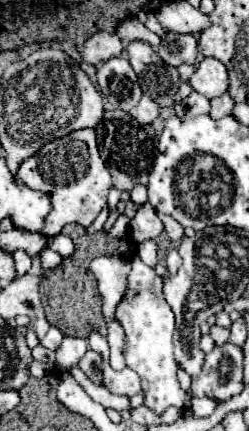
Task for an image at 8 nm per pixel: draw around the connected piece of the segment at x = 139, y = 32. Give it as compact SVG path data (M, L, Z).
M123 20L121 26L117 28L117 36L123 40L123 42L133 42L133 40L143 40L143 42L149 42L153 48L159 46L161 38L153 32L149 32L139 20Z

